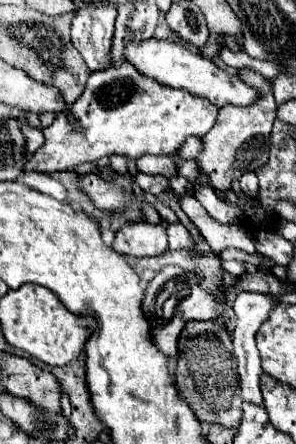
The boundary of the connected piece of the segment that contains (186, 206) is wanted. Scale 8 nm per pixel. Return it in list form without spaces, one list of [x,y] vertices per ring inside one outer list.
[[[183,197],[181,205],[183,205],[183,211],[191,219],[191,222],[199,227],[201,235],[213,247],[213,251],[219,253],[227,247],[237,247],[247,253],[255,253],[253,239],[243,225],[223,225],[223,223],[215,221],[195,197]]]

